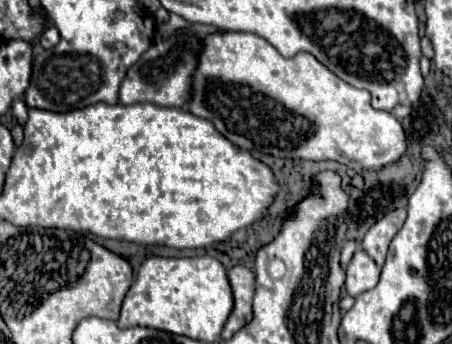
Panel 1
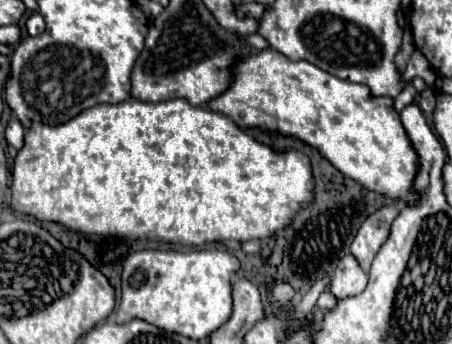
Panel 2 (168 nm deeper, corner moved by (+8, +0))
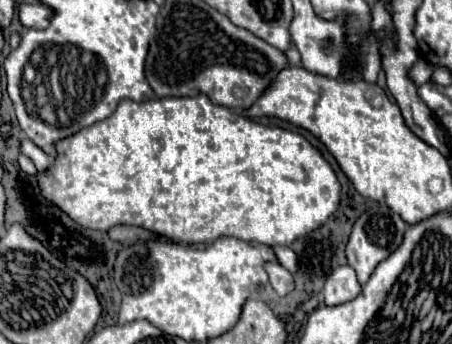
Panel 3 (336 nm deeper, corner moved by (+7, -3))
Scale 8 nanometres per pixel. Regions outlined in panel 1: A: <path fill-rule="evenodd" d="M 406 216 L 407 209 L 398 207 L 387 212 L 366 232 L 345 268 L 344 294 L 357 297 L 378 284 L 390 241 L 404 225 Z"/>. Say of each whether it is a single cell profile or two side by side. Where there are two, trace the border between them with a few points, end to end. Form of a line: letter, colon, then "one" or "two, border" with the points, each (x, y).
A: two, border (361, 246), (364, 252), (380, 268)

